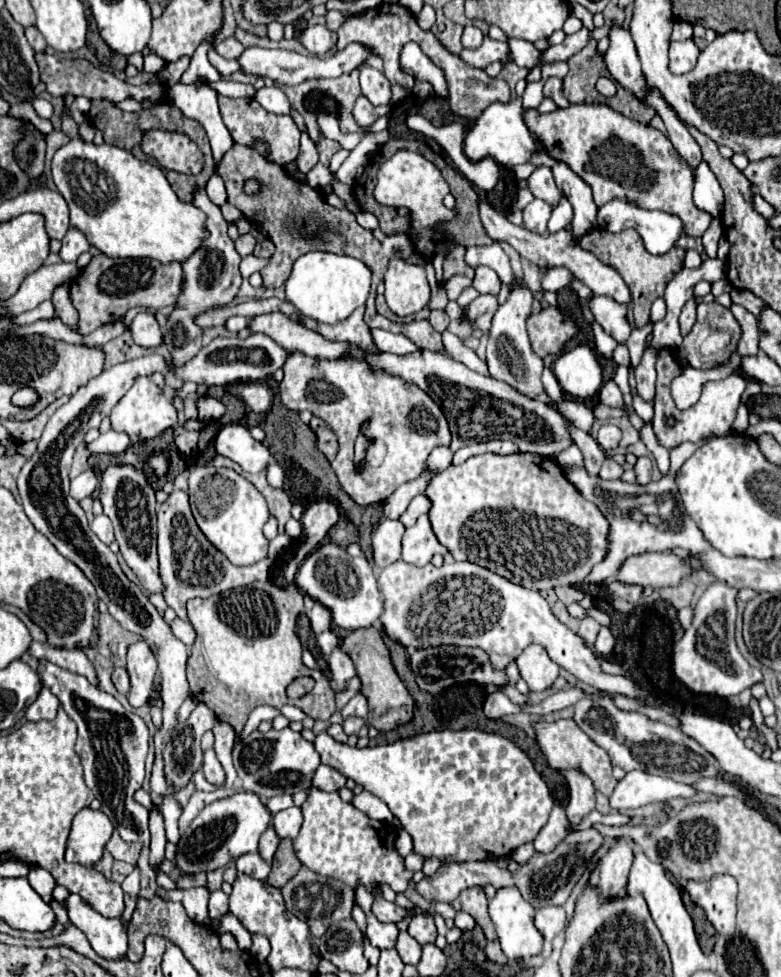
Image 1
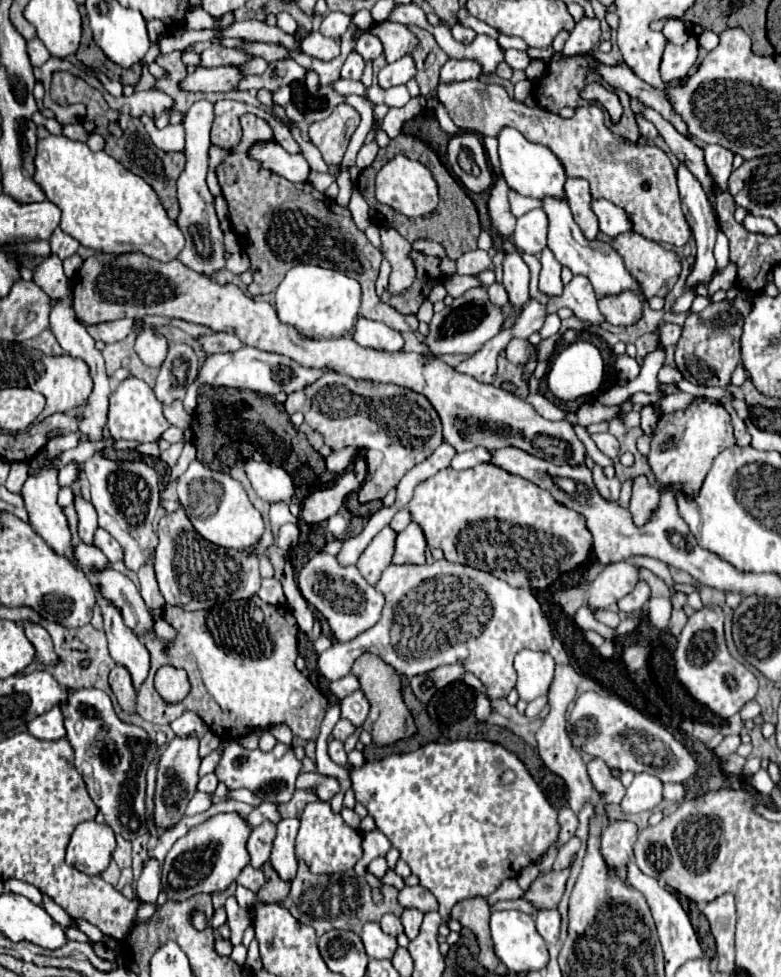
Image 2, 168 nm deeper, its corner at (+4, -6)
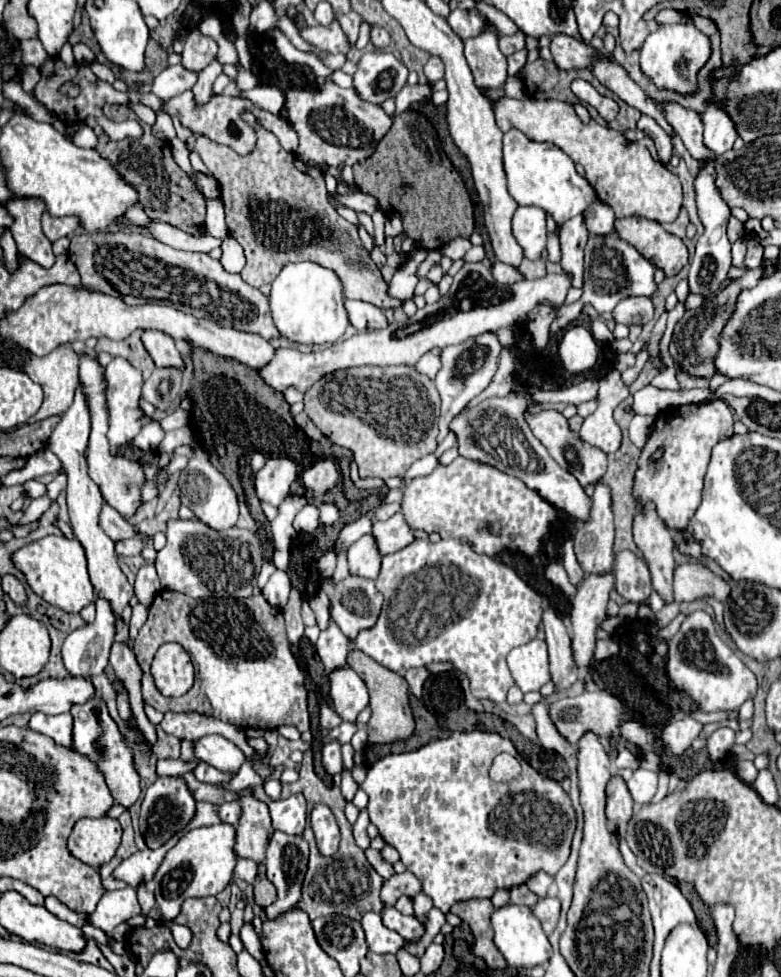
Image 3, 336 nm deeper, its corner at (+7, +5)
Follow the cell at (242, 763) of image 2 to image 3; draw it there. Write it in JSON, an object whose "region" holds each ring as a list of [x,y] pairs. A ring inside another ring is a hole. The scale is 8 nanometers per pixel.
{"region":[[[205,735],[195,743],[195,757],[223,773],[237,773],[245,763],[245,753],[223,735]]]}

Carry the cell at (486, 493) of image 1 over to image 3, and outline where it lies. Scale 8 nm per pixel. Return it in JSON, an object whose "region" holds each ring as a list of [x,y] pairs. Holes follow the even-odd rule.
{"region":[[[457,457],[449,465],[439,463],[431,475],[411,479],[403,491],[401,513],[411,529],[439,533],[441,539],[459,539],[491,559],[503,551],[539,555],[543,543],[555,539],[553,529],[559,519],[557,509],[521,479],[467,457]]]}

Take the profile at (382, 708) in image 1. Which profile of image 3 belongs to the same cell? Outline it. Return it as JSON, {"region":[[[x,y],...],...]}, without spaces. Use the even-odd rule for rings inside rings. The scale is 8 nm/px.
{"region":[[[357,649],[349,651],[347,663],[367,683],[367,689],[369,689],[369,697],[371,697],[369,707],[373,711],[371,719],[367,723],[369,741],[371,743],[393,743],[393,741],[411,737],[413,715],[411,707],[409,707],[409,685],[407,685],[407,681],[399,673],[381,667],[375,659],[371,659],[369,655],[365,655],[363,651],[357,651]]]}

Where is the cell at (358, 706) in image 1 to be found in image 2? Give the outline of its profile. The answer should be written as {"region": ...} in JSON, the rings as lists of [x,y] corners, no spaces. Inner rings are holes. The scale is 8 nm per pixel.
{"region":[[[356,690],[354,694],[342,698],[338,702],[338,706],[340,706],[340,716],[350,720],[354,726],[362,726],[368,716],[368,710],[370,710],[370,704],[362,690]]]}

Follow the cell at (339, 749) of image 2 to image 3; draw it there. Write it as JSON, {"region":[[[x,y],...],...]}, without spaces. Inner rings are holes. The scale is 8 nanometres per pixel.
{"region":[[[329,741],[323,745],[323,767],[329,775],[341,773],[343,771],[343,761],[341,761],[341,743],[339,741]]]}

